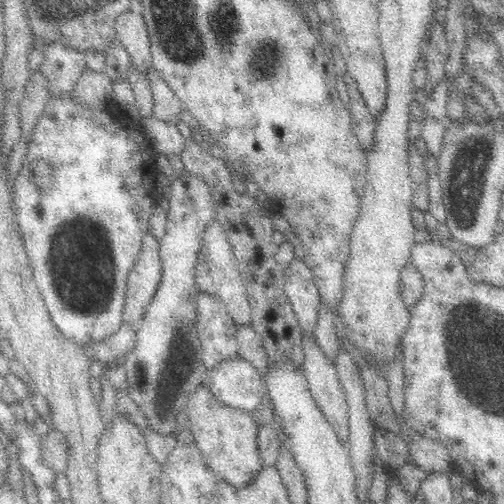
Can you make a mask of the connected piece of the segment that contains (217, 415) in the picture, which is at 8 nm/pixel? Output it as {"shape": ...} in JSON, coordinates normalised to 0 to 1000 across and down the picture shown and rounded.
{"shape":[[[401,758],[385,782],[371,794],[363,817],[373,831],[369,847],[379,857],[381,869],[385,869],[389,895],[405,909],[411,925],[425,935],[433,952],[452,954],[464,966],[476,968],[506,948],[518,921],[546,921],[546,913],[552,909],[552,885],[556,881],[552,879],[552,867],[540,843],[510,845],[496,819],[474,817],[442,802],[425,788],[415,762],[409,762],[409,758]]]}

